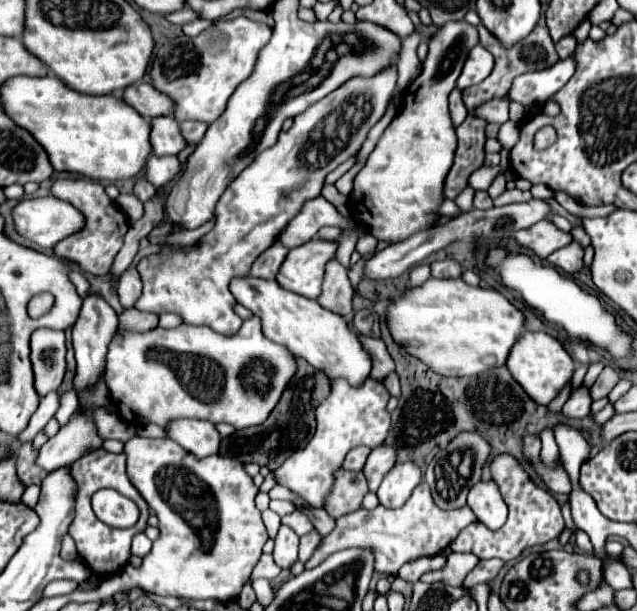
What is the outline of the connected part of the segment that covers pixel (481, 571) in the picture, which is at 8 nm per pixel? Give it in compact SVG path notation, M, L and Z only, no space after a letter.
M491 558L491 560L481 560L465 578L463 586L467 588L473 588L477 584L489 584L501 570L501 560L497 558Z

